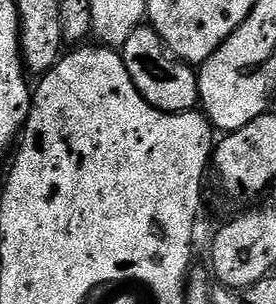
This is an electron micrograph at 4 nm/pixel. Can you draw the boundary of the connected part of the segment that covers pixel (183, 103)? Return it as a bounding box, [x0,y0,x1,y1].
[119,24,201,114]

